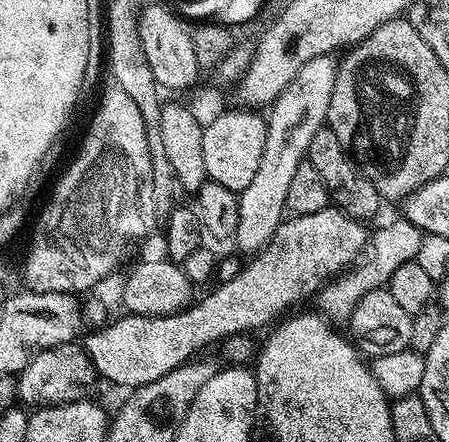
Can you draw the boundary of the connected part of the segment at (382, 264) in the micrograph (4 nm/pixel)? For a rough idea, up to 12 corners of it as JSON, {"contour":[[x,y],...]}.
{"contour":[[397,219],[373,232],[358,267],[324,286],[327,316],[347,322],[358,299],[415,261],[425,236]]}

